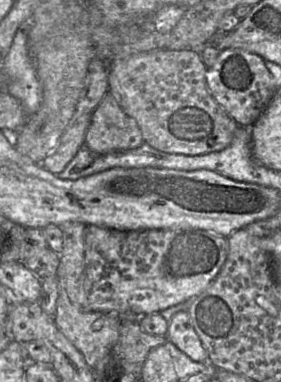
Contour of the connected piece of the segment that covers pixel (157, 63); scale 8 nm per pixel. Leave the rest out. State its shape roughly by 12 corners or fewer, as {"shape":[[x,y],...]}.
{"shape":[[200,49],[114,59],[109,89],[144,143],[226,148],[238,124]]}

